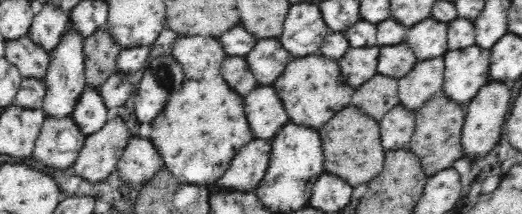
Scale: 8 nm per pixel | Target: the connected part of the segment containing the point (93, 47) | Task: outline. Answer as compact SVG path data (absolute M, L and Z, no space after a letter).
M104 28L83 39L85 85L98 90L109 76L118 73L117 58L120 51L121 48Z

